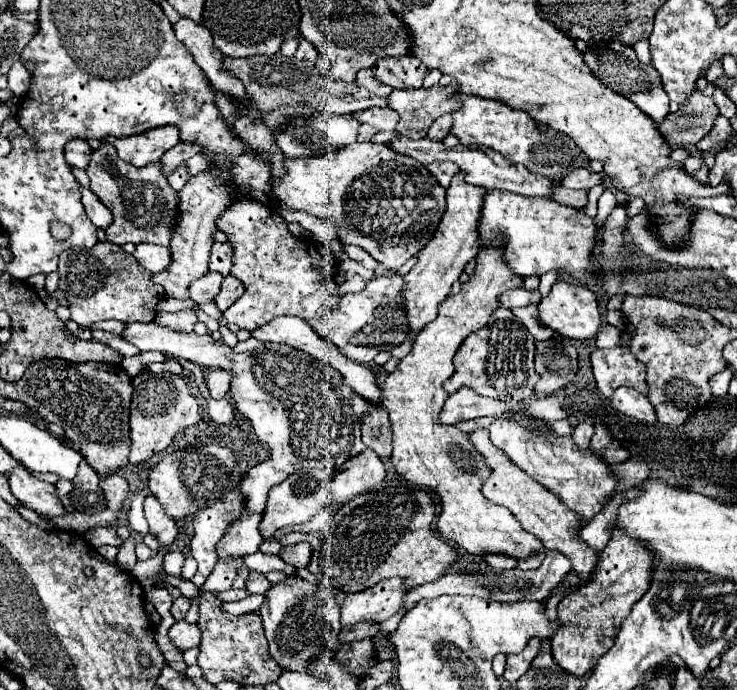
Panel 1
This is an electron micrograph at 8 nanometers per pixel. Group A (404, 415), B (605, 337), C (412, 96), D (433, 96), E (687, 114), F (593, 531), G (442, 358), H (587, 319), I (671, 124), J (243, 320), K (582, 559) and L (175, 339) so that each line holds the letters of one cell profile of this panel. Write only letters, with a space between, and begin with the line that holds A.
A G
B
C D
E I
F
H
J
K
L

